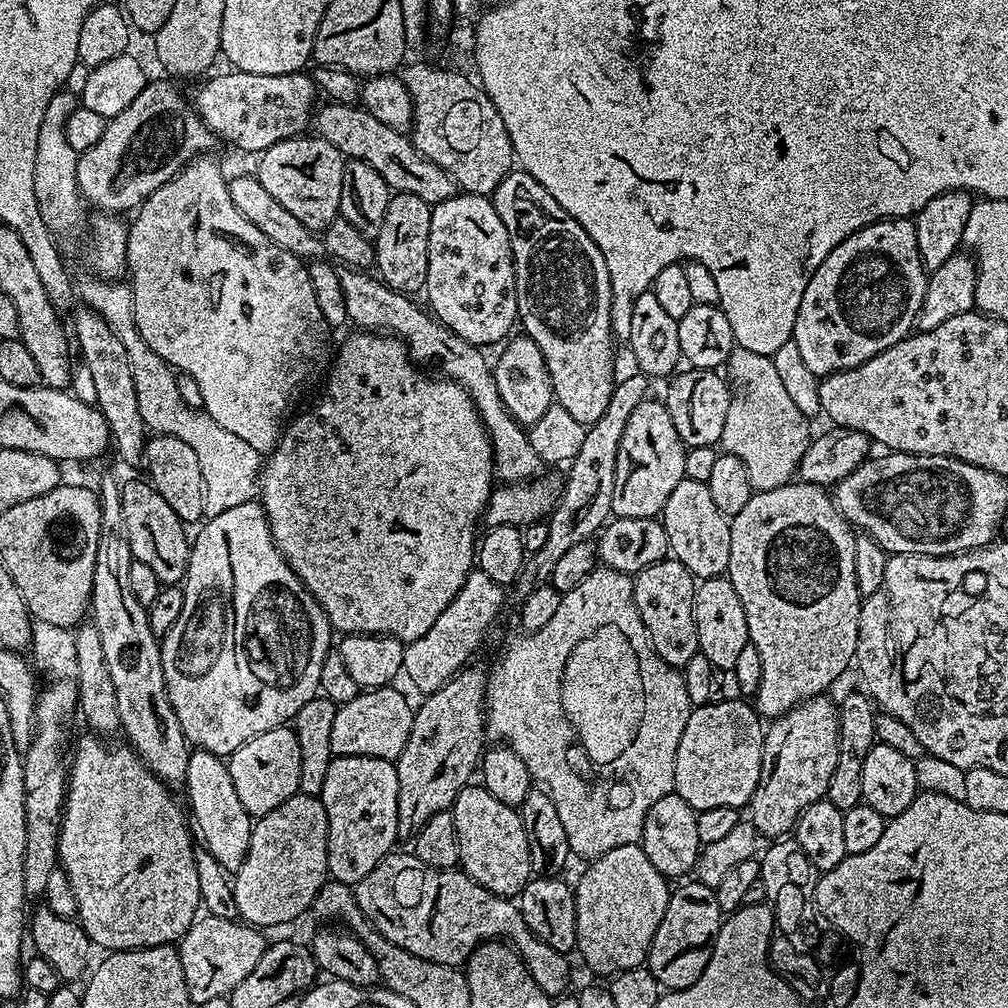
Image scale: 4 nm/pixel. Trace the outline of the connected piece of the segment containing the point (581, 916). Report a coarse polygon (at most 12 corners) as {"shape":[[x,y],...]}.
{"shape":[[640,844],[575,881],[575,951],[600,976],[641,967],[669,881]]}

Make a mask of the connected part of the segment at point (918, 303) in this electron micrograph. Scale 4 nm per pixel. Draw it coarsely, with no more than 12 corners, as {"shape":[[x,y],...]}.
{"shape":[[908,218],[824,256],[791,343],[823,378],[916,328],[929,273]]}

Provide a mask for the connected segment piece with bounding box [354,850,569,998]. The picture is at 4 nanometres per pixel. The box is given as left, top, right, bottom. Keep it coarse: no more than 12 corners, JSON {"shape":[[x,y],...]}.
{"shape":[[393,850],[355,885],[387,940],[467,965],[503,938],[550,997],[568,959],[463,870]]}

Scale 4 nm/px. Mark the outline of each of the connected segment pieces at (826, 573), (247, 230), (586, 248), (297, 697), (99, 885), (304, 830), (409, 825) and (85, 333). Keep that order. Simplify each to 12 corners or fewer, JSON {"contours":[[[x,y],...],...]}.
{"contours":[[[818,484],[731,517],[761,717],[853,667],[857,533]],[[197,158],[131,221],[134,322],[267,454],[328,324]],[[527,170],[491,197],[519,327],[578,422],[614,387],[608,257]],[[251,500],[199,525],[160,640],[193,749],[320,692],[334,629]],[[131,747],[66,768],[58,864],[112,952],[202,908],[194,836]],[[297,794],[253,823],[232,880],[261,930],[311,909],[328,819]],[[465,666],[415,709],[394,761],[398,837],[469,787],[488,672]],[[77,307],[74,344],[113,451],[143,463],[148,432],[122,338]]]}

